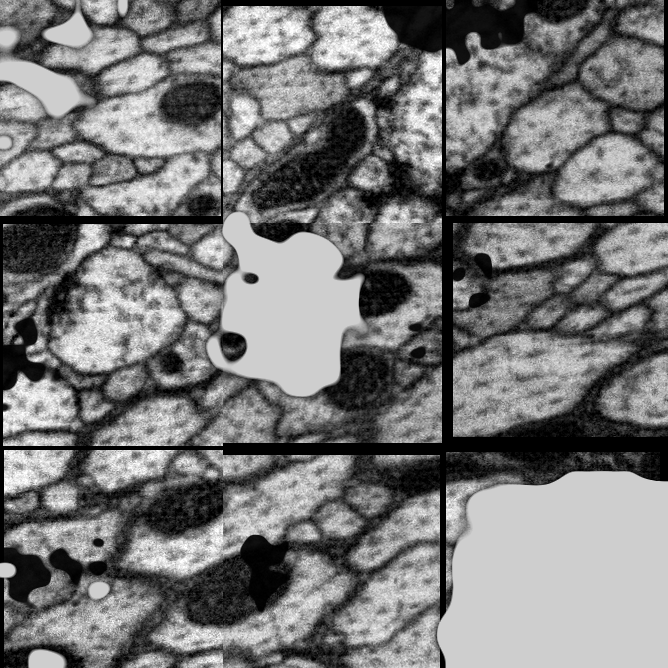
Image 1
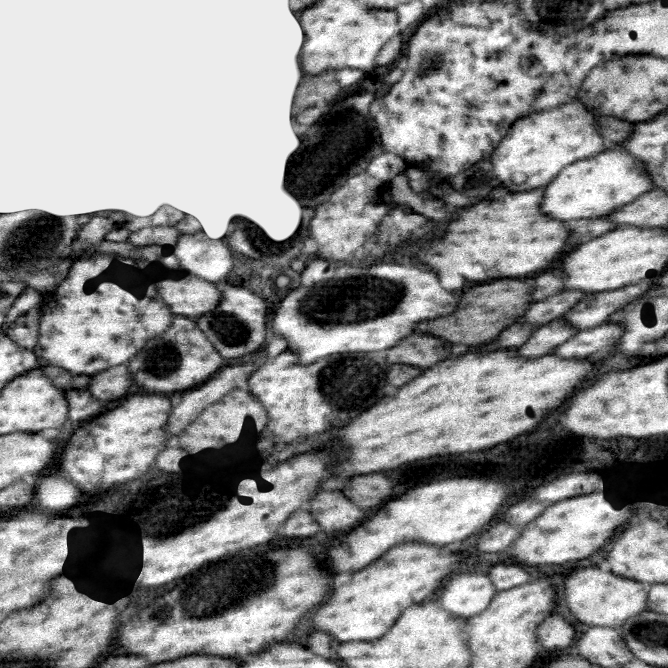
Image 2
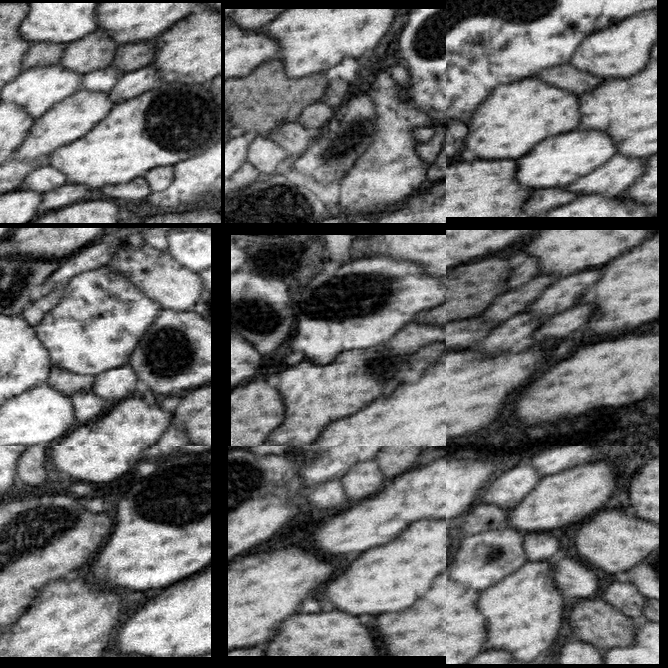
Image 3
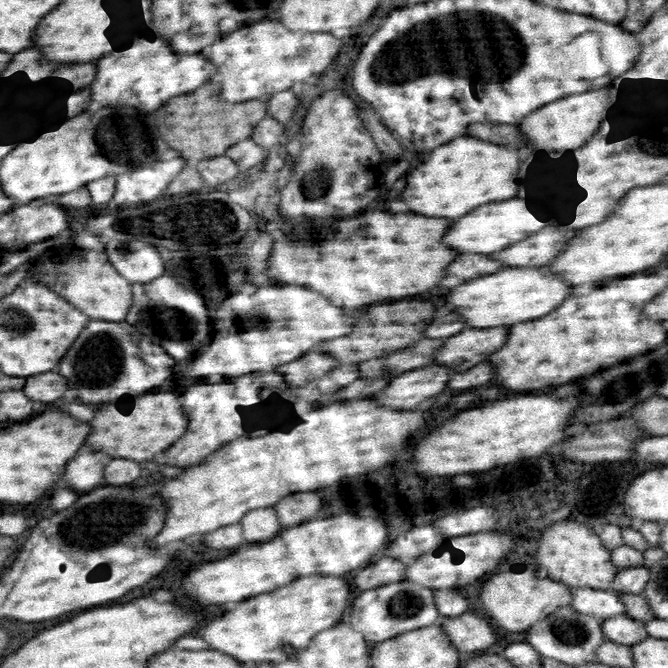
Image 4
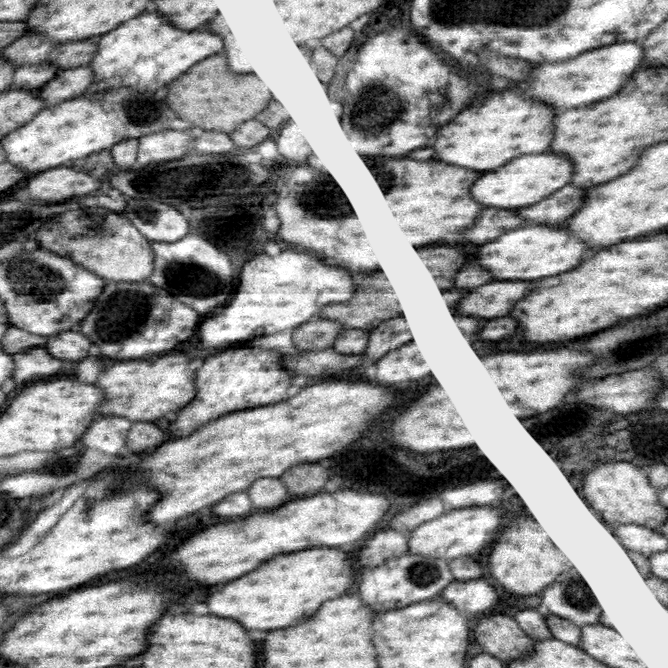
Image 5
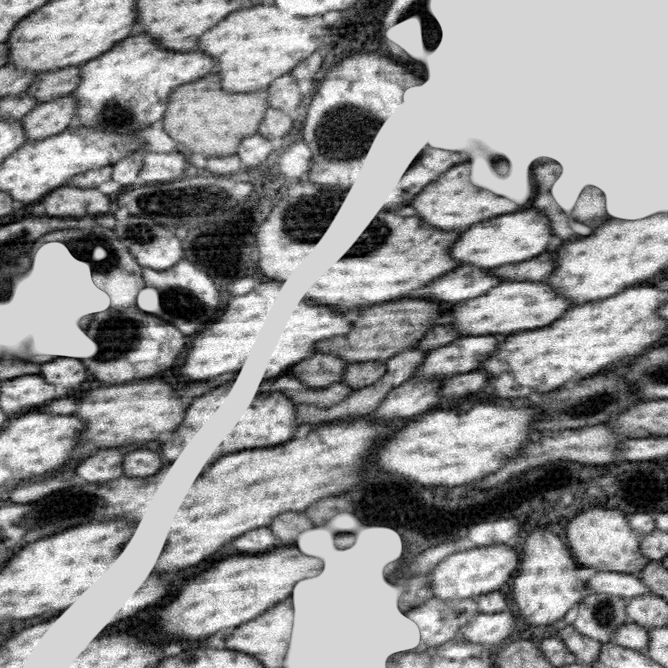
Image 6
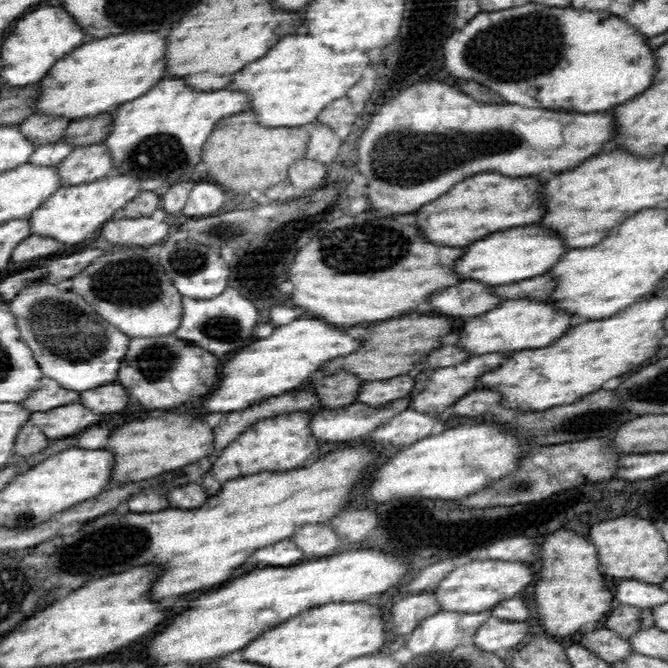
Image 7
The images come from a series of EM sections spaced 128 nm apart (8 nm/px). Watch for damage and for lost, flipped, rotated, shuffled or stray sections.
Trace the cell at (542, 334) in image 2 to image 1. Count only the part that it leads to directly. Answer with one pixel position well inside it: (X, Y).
(586, 317)

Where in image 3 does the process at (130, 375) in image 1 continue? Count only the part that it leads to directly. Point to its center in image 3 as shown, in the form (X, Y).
(117, 383)

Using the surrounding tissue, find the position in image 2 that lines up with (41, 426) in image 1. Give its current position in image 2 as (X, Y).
(39, 425)

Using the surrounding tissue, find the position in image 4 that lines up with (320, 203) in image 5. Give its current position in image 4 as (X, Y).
(292, 243)

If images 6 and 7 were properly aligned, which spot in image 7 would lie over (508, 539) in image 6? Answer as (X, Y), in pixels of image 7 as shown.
(540, 548)

